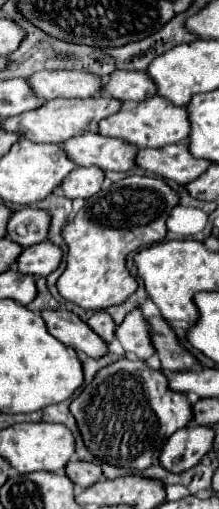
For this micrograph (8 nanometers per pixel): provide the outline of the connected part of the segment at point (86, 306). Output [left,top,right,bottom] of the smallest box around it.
[57,176,179,310]

